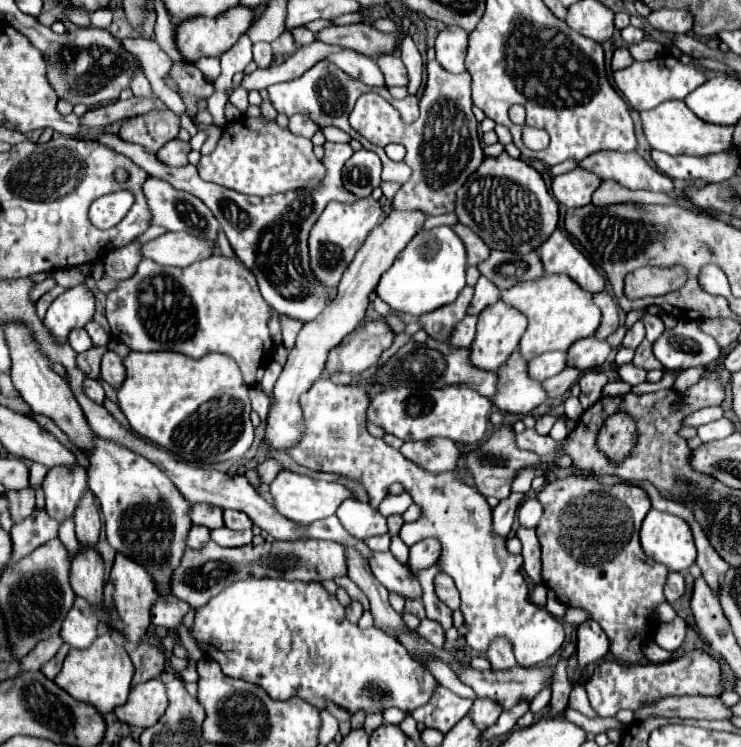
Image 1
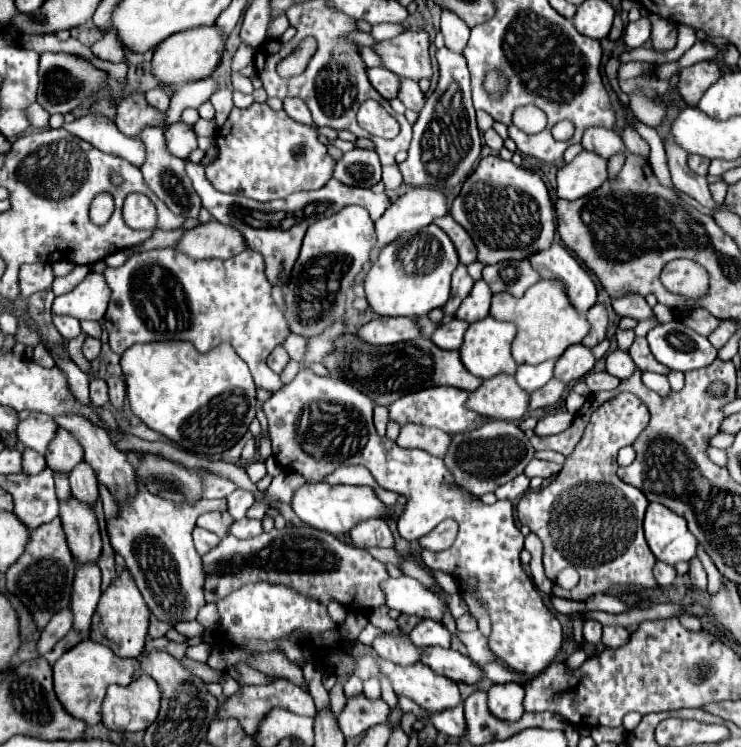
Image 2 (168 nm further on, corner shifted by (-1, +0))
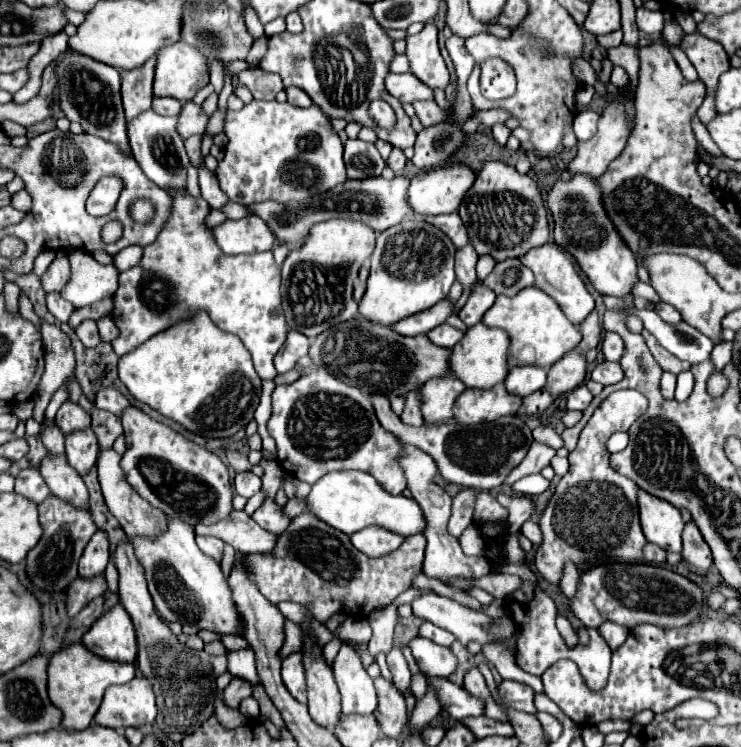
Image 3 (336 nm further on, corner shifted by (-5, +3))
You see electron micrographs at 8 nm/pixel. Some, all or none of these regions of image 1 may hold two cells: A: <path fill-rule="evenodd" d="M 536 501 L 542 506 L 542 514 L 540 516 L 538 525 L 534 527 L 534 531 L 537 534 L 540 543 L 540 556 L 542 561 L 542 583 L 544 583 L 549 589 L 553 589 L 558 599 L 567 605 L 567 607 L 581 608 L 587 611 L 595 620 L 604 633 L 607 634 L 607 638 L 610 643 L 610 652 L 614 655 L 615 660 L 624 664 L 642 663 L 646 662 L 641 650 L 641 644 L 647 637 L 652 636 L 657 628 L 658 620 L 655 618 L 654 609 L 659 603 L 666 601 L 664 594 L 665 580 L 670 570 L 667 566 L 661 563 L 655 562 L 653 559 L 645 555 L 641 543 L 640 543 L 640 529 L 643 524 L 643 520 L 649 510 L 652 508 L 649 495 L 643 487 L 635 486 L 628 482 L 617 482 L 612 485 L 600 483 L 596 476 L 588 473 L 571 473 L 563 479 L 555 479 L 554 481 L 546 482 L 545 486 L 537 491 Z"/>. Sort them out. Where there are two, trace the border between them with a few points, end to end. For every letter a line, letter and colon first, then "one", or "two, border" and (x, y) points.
A: one

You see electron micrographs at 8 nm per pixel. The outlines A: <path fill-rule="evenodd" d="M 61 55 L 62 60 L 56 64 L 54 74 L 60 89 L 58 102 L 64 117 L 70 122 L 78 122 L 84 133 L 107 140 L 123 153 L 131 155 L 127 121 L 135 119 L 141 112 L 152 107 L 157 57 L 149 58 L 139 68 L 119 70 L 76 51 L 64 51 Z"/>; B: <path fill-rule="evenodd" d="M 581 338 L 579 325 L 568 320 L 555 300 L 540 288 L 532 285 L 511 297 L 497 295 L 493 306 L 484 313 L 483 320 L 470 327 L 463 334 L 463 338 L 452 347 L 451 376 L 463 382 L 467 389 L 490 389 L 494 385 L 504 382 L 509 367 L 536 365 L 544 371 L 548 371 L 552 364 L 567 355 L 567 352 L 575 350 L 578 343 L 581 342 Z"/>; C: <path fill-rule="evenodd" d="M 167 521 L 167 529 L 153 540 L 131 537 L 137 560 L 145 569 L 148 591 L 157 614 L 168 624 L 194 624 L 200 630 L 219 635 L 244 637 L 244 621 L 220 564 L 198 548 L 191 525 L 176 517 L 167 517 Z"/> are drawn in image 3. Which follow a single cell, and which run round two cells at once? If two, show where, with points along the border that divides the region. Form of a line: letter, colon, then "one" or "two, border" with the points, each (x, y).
A: two, border (120, 70), (120, 97), (126, 121)
B: two, border (481, 321), (489, 327), (499, 327), (507, 333), (506, 362), (509, 366)
C: one

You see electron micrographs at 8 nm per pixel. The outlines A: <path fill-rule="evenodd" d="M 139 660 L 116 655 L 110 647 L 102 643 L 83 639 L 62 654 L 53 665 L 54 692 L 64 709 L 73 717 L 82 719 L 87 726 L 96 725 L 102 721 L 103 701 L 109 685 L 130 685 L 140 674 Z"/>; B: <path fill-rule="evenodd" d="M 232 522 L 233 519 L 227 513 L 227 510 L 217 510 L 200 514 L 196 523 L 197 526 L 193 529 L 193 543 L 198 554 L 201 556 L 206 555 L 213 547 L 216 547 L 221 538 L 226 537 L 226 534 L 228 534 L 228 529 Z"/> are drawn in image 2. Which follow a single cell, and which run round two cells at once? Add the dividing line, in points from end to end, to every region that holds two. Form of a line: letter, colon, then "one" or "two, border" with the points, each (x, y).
A: one
B: two, border (196, 526), (211, 530), (220, 538)

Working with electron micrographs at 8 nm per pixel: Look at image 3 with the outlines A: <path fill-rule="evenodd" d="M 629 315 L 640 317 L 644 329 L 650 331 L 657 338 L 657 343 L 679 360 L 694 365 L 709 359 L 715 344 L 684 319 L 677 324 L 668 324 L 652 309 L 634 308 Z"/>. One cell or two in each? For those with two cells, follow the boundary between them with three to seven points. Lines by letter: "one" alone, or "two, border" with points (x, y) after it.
A: one

